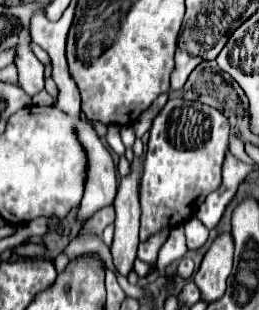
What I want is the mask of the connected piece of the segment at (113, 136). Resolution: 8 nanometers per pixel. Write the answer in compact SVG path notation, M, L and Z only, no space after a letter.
M110 124L107 128L108 131L105 140L108 146L119 156L124 155L126 149L120 136L121 127L115 124Z

